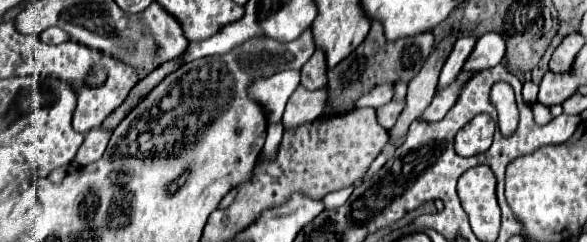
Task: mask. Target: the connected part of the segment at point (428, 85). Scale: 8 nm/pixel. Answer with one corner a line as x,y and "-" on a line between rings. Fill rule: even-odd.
455,35
445,37
429,55
421,71
409,81
409,91
407,91
407,107
399,115
395,127
389,131
389,145
401,137
407,135
409,125
429,107
435,91
437,91
437,81
441,73
441,65
445,63
445,57
449,57
449,49
453,49
453,43
457,41

